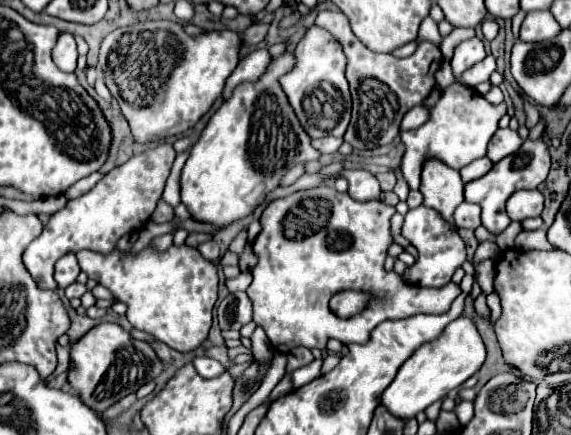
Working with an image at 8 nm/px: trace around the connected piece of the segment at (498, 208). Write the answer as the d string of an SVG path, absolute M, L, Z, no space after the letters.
M528 138L528 140L524 140L524 144L520 146L518 152L514 152L508 158L500 160L498 164L492 166L492 170L488 174L484 174L482 178L478 178L474 182L468 182L464 186L466 202L474 202L482 208L482 226L490 234L498 236L508 228L510 218L506 214L504 204L510 198L510 194L514 194L516 190L522 190L522 188L532 190L532 188L536 188L538 184L542 184L546 180L548 170L550 170L550 150L548 148L550 146L542 138L538 138L538 140Z

